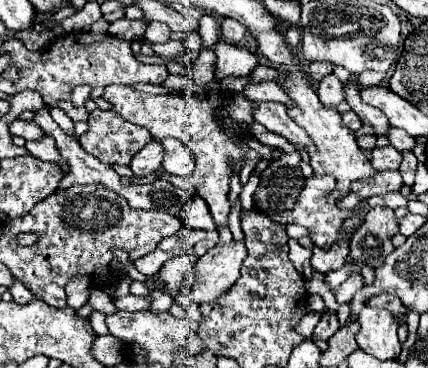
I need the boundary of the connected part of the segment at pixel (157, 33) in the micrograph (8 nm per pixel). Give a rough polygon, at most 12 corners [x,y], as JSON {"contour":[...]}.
{"contour":[[148,22],[148,42],[168,42],[166,24]]}

